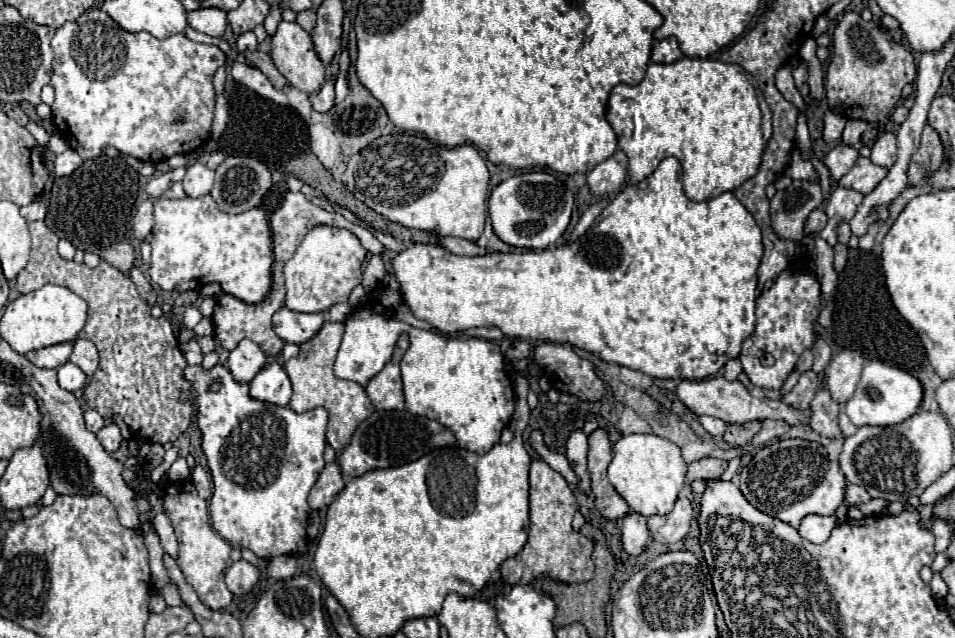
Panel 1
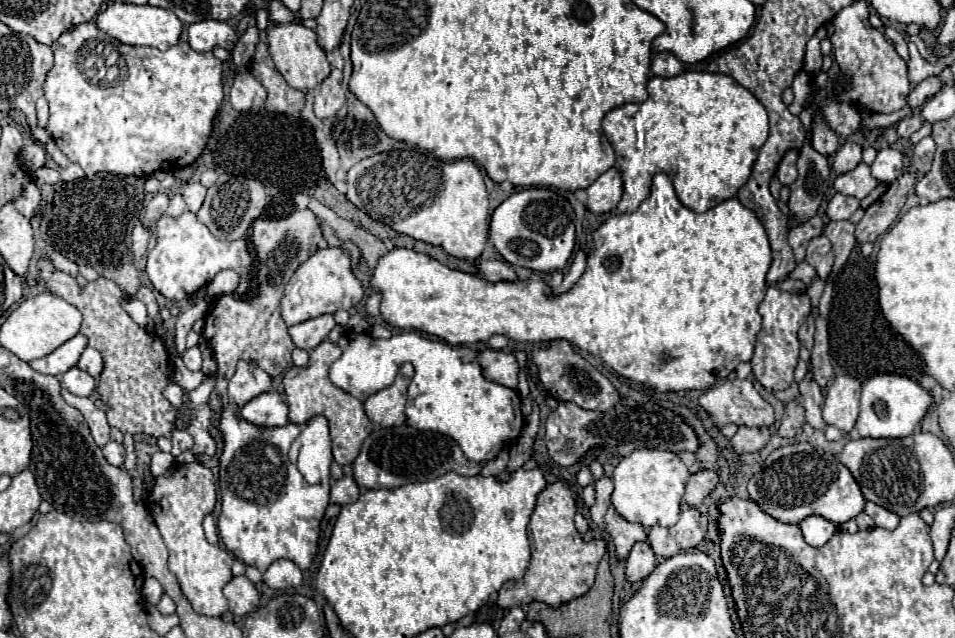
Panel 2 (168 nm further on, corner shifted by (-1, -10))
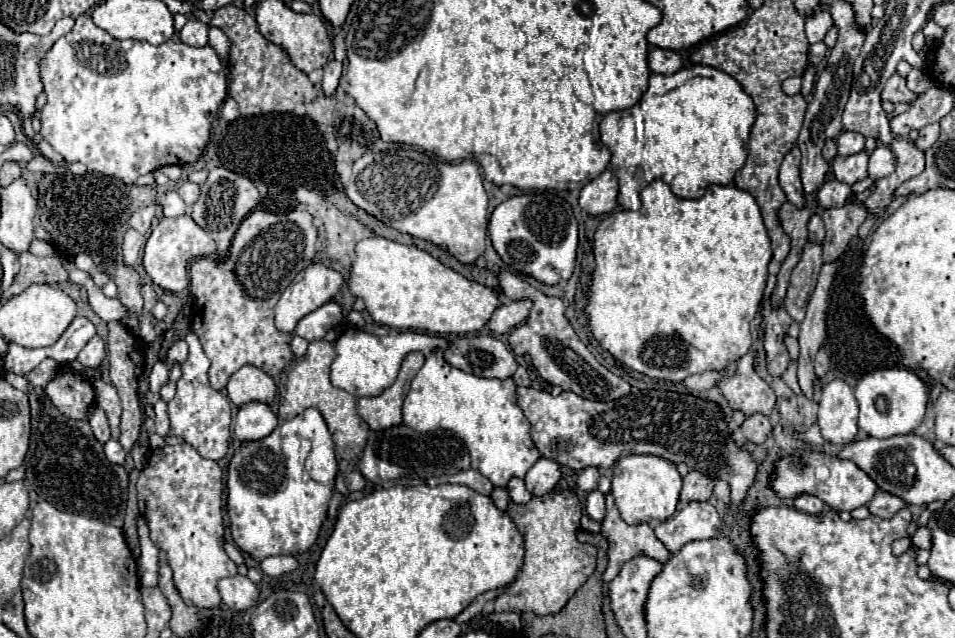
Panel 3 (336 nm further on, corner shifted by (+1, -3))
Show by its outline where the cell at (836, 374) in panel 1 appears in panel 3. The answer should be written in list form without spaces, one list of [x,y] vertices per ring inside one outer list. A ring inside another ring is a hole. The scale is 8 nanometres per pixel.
[[[835,378],[823,388],[817,424],[831,444],[849,444],[857,438],[857,402],[847,382]]]

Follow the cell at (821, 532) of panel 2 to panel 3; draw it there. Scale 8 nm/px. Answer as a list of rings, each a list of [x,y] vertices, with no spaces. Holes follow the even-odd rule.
[[[801,494],[793,500],[793,504],[797,510],[801,510],[805,514],[821,514],[825,510],[825,502],[813,494]]]

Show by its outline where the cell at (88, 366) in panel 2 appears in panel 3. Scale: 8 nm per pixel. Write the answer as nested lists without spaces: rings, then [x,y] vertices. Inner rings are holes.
[[[95,336],[87,342],[87,346],[79,352],[77,360],[87,368],[99,368],[105,358],[105,342],[101,336]]]

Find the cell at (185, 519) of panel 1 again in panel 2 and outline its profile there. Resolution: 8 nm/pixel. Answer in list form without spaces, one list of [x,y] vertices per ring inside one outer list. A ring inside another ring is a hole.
[[[199,463],[179,465],[167,475],[157,477],[149,497],[149,509],[169,549],[169,569],[179,579],[183,595],[189,599],[191,607],[207,617],[221,617],[229,611],[229,601],[223,595],[223,587],[233,577],[233,555],[219,545],[211,545],[203,533],[203,517],[213,511],[215,501],[217,495],[213,473]]]

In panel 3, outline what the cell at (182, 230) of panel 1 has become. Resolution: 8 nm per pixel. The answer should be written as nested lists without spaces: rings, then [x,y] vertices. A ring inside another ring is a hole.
[[[191,216],[163,218],[153,228],[145,244],[143,266],[157,286],[177,294],[189,286],[189,264],[201,256],[215,256],[215,252],[217,252],[217,246],[213,244],[213,238],[201,226],[197,226]]]

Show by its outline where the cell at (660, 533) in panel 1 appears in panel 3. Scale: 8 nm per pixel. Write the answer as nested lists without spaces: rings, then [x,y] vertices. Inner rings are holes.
[[[689,502],[675,516],[661,522],[655,528],[655,534],[669,548],[669,552],[675,554],[687,542],[719,536],[719,528],[721,518],[709,502]]]

